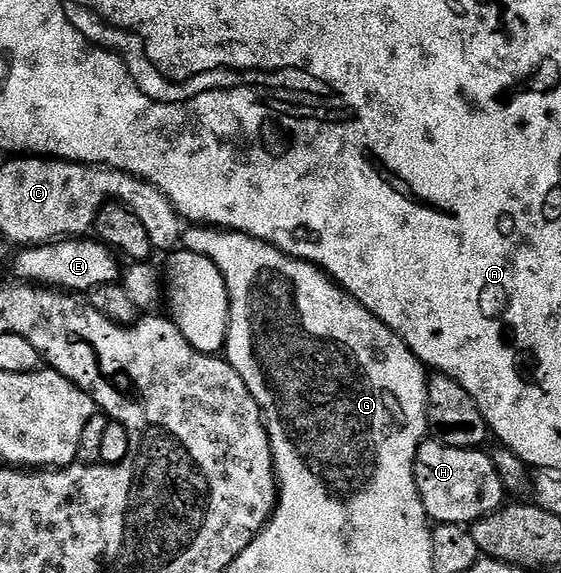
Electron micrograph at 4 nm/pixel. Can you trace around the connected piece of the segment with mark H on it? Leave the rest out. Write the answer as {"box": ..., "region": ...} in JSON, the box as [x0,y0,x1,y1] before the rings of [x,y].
{"box":[413,441,507,524],"region":[[[426,441],[419,445],[413,472],[423,509],[434,524],[475,524],[500,511],[507,499],[492,454],[481,449],[455,449],[440,441]]]}

